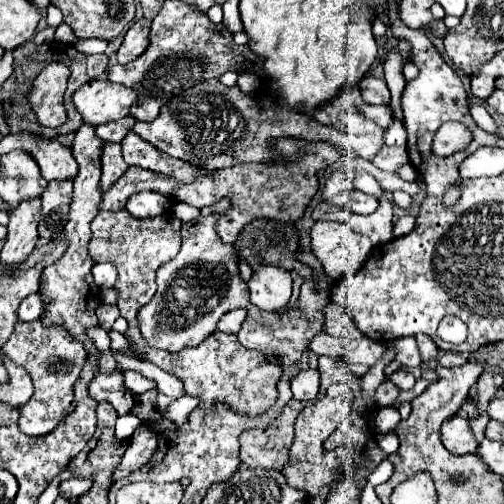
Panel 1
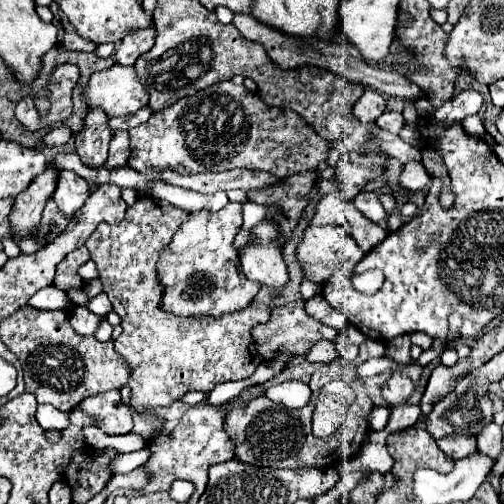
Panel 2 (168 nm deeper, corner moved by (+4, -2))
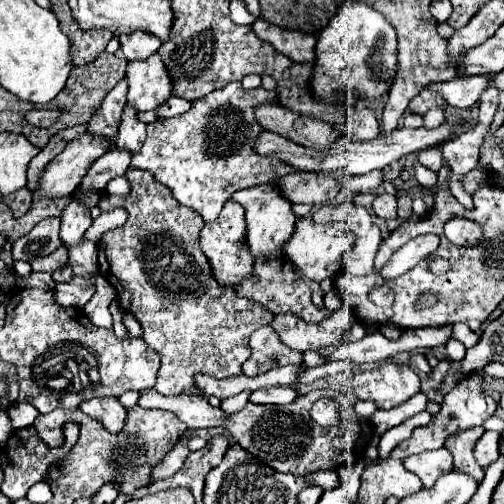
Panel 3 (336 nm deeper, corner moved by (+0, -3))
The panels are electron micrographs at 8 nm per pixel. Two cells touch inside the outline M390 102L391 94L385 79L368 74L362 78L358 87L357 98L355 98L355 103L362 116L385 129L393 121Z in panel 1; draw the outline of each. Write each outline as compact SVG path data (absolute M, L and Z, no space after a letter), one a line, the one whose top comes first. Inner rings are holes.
M373 75L362 78L358 87L358 94L367 104L390 105L391 94L385 79Z
M360 94L355 98L355 103L362 116L378 124L382 129L387 128L388 125L391 124L391 121L393 121L393 113L389 105L367 104L366 101L361 98Z

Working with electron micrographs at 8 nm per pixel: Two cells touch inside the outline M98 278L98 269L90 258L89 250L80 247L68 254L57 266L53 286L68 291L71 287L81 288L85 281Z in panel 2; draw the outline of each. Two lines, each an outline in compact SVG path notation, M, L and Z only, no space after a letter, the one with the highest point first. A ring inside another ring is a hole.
M80 247L68 254L67 258L57 266L53 286L68 291L71 287L81 288L85 284L80 277L78 267L91 260L89 250Z
M92 260L84 262L78 267L78 272L83 281L89 281L98 278L98 269Z

